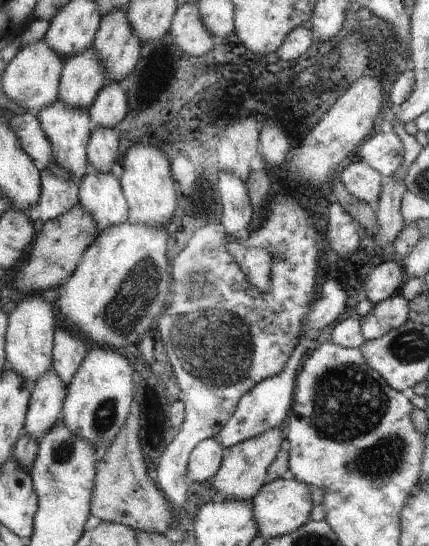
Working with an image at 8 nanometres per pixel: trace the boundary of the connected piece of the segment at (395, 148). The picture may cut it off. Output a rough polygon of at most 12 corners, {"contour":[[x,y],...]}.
{"contour":[[388,128],[361,146],[360,159],[389,177],[404,162],[404,144]]}

